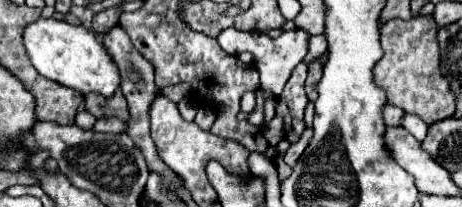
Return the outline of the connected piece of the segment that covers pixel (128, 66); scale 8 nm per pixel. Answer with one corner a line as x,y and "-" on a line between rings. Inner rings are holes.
116,24
114,28
110,28
108,34
104,36
104,46
106,46
106,50
112,54
114,62
118,64
118,68
120,68
120,72
122,72
122,88
120,88
120,90
124,92
124,96
126,96
126,100
128,100
130,114
132,114
132,120
128,120
128,130
126,130
126,134
138,144
138,148
142,148
142,154
146,156
150,170
162,172
162,174
168,178
168,182
174,184
176,176
170,176
168,166
166,166
166,164
160,160
160,156
156,154
154,142
152,142
152,138
150,138
150,116
148,116
148,110
150,110
150,104
154,102
156,92
158,92
158,88
156,88
156,84
154,84
154,68
152,68
152,64
150,64
148,60
144,60
144,58
136,52
136,48
134,48
130,36
128,36
118,24

